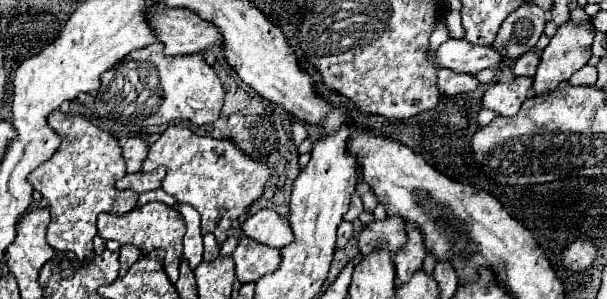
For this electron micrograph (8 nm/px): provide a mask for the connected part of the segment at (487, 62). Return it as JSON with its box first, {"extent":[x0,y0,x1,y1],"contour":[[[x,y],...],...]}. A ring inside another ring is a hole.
{"extent":[427,38,501,74],"contour":[[[449,38],[435,52],[427,50],[427,60],[435,68],[449,68],[453,72],[475,74],[501,62],[499,52],[491,46],[469,46],[469,42]]]}

